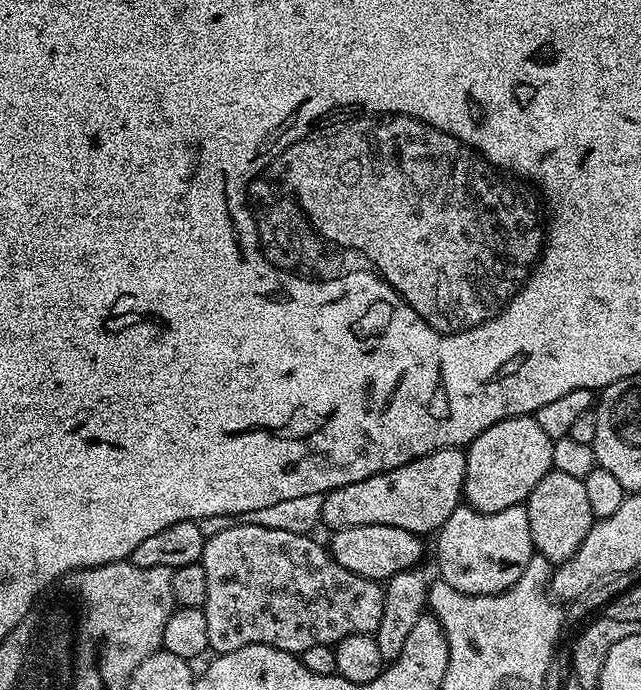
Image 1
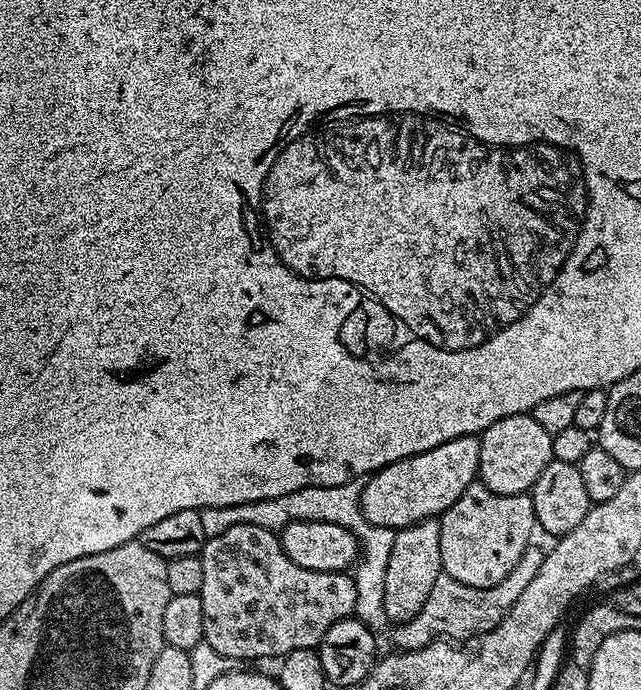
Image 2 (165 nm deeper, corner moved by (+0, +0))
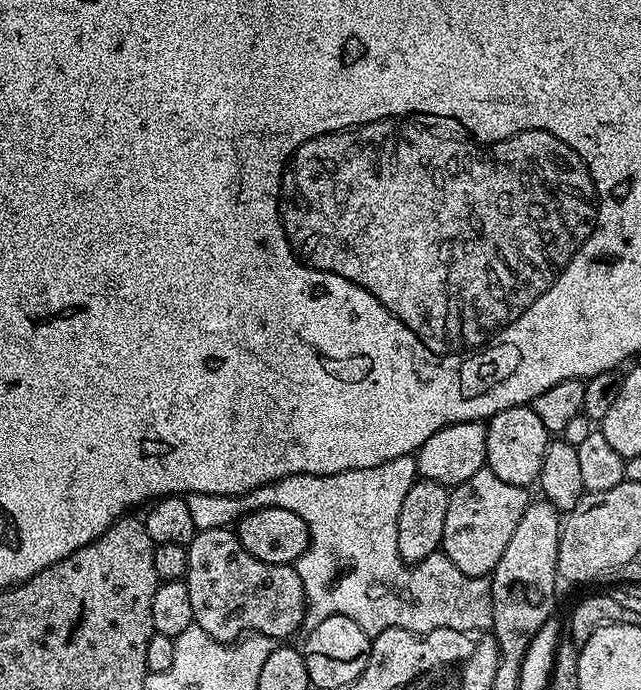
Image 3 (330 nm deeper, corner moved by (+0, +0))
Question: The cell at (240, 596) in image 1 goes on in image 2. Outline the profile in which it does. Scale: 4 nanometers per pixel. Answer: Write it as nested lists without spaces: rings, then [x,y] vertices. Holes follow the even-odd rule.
[[[239,524],[230,526],[230,530],[225,530],[217,536],[209,536],[204,542],[204,549],[199,554],[202,562],[202,614],[204,615],[204,643],[214,646],[218,654],[222,654],[228,661],[236,660],[268,660],[271,656],[283,658],[290,654],[290,650],[302,650],[303,648],[316,648],[322,642],[326,630],[334,626],[334,622],[349,619],[356,611],[356,585],[351,575],[344,572],[319,572],[318,570],[306,570],[306,566],[298,566],[298,562],[290,562],[286,558],[286,550],[282,550],[280,537],[273,529],[262,526],[250,526],[249,524]]]

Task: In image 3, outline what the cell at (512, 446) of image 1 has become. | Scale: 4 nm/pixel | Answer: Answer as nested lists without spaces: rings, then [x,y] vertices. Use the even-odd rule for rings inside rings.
[[[530,406],[507,408],[496,416],[491,417],[486,424],[488,437],[486,438],[486,466],[502,482],[510,482],[519,488],[535,485],[540,478],[542,458],[546,454],[550,434],[546,426],[534,414]]]

